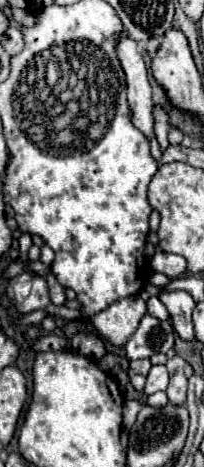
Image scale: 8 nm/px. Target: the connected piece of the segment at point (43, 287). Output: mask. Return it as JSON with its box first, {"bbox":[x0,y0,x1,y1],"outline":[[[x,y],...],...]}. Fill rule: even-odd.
{"bbox":[19,276,49,312],"outline":[[[37,276],[31,280],[33,288],[31,288],[31,294],[27,296],[27,300],[19,306],[19,312],[33,312],[33,310],[39,310],[39,308],[45,308],[49,304],[49,290],[47,290],[47,282],[45,278]]]}

